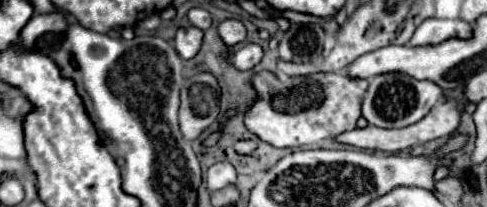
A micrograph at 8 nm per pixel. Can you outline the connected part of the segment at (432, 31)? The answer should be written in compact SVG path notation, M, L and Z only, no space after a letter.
M425 19L413 33L409 45L435 45L449 37L471 37L471 25L461 19Z

